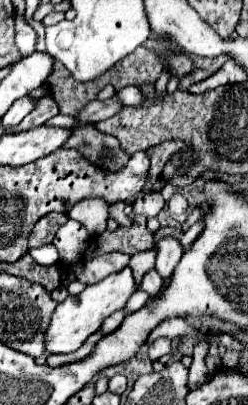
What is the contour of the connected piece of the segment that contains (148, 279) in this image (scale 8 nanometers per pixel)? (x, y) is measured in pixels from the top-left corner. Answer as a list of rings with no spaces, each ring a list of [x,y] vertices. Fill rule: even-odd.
[[[155,269],[149,271],[143,277],[139,288],[146,291],[150,296],[157,294],[163,286],[163,280]]]

